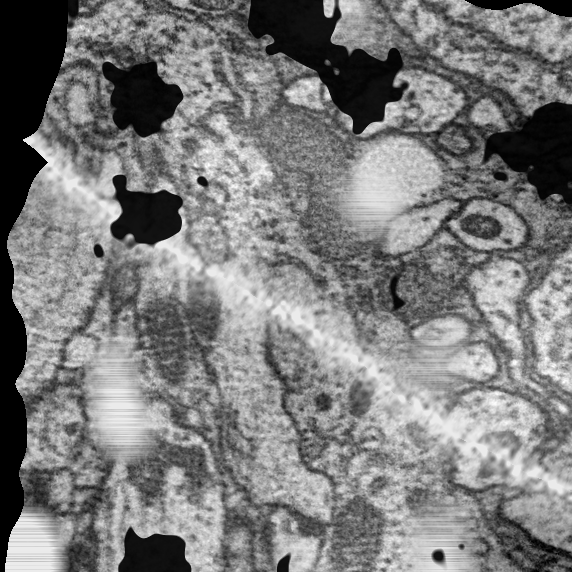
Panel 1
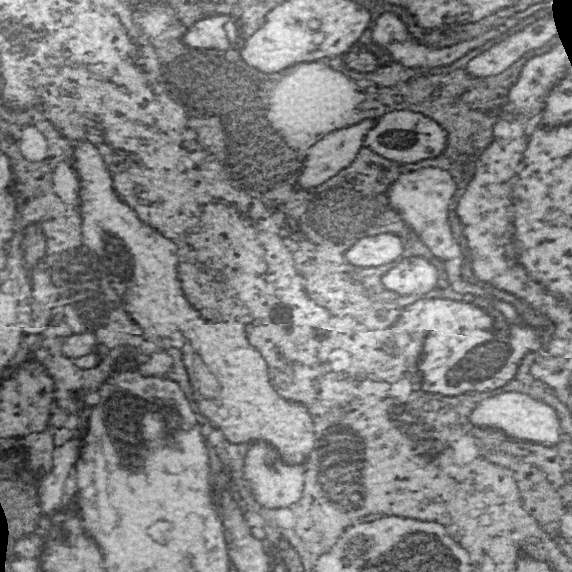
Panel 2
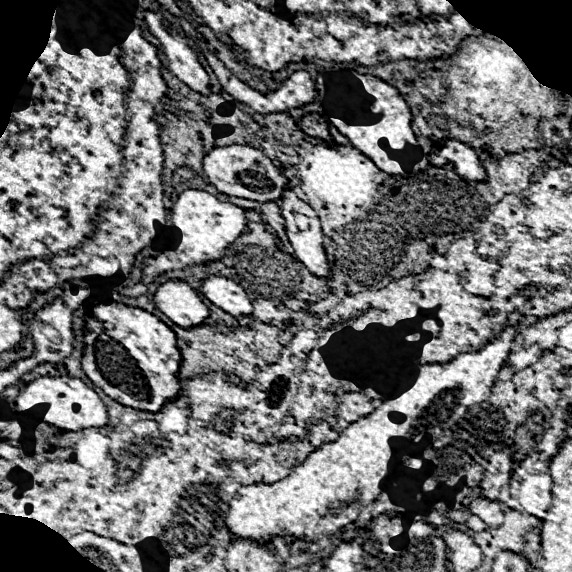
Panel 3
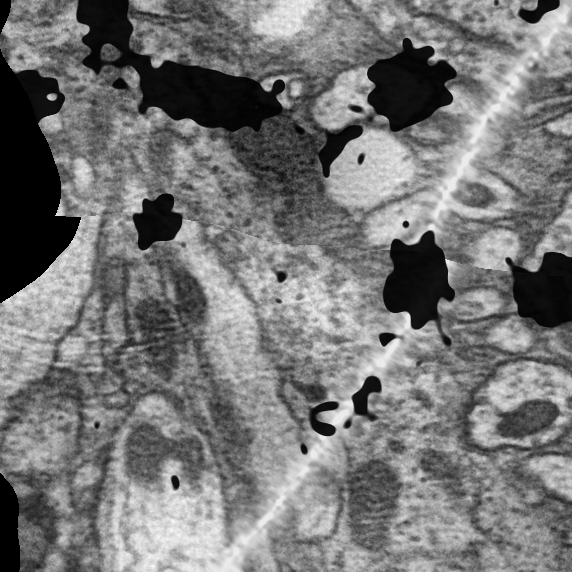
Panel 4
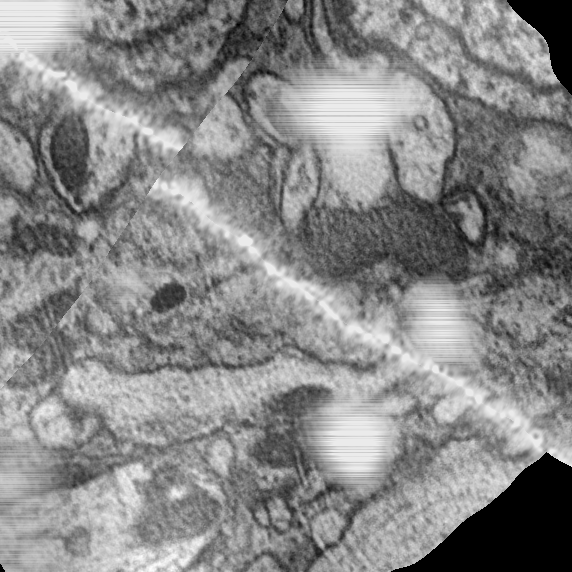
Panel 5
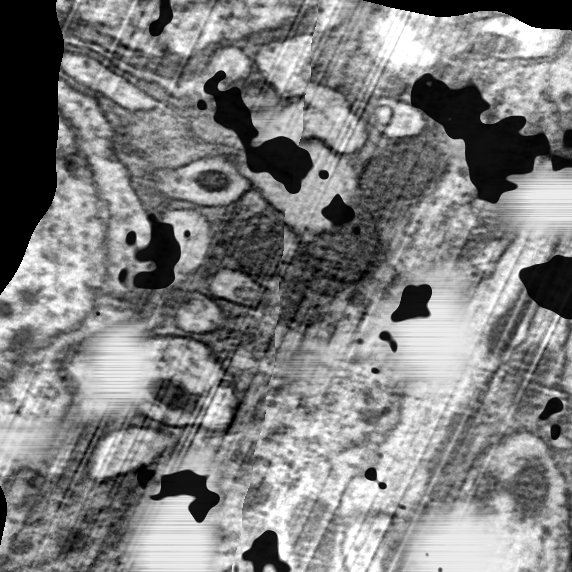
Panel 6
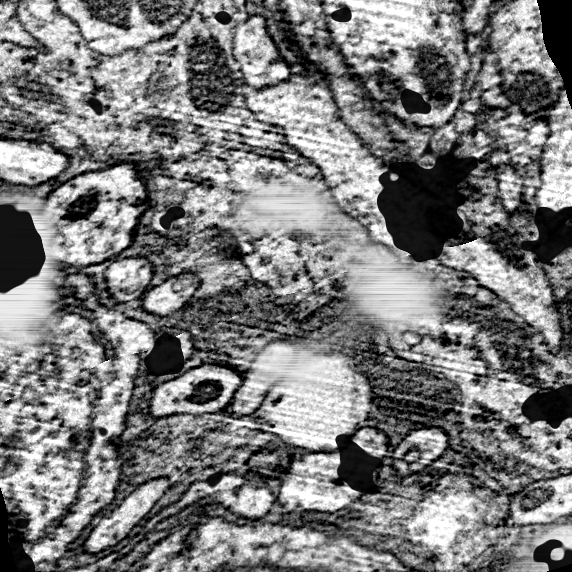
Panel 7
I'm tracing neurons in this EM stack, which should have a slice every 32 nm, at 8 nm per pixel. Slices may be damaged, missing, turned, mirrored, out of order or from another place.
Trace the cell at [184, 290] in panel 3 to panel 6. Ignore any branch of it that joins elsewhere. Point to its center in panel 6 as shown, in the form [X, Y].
[197, 314]

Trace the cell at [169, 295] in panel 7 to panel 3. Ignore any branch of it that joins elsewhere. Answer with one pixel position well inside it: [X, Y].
[232, 299]

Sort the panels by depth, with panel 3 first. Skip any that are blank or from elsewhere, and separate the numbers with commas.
3, 5, 2, 1, 4, 6, 7

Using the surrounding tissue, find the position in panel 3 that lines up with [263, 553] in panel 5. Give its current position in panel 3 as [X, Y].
[496, 553]

